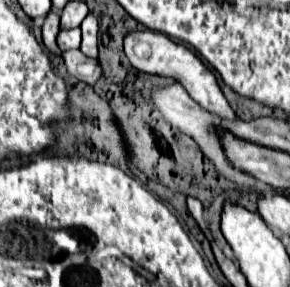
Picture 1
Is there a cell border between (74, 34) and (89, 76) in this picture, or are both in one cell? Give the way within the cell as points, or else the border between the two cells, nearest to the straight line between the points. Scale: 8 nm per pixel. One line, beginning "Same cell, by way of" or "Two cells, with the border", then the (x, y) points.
Two cells, with the border (61, 52), (69, 51), (70, 49), (80, 48)

